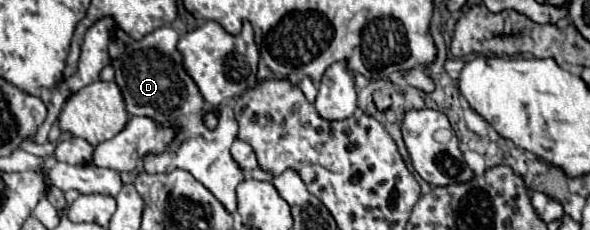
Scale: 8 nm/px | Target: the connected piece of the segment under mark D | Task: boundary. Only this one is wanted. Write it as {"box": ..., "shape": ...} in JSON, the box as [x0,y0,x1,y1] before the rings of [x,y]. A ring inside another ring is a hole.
{"box":[113,27,245,213],"shape":[[[161,27],[143,37],[141,41],[135,41],[127,45],[125,55],[119,59],[113,59],[115,65],[115,81],[123,89],[125,105],[131,115],[143,115],[143,117],[155,117],[155,121],[161,121],[165,125],[177,125],[181,131],[175,137],[175,143],[169,151],[157,155],[157,157],[145,157],[143,167],[147,173],[169,173],[171,169],[187,169],[191,175],[203,183],[229,213],[237,211],[237,185],[245,179],[241,167],[231,157],[231,143],[237,139],[239,125],[235,121],[235,113],[229,105],[219,105],[221,117],[215,131],[209,131],[201,117],[205,111],[203,97],[193,83],[193,79],[185,73],[181,63],[181,53],[177,51],[177,31],[171,27]]]}

